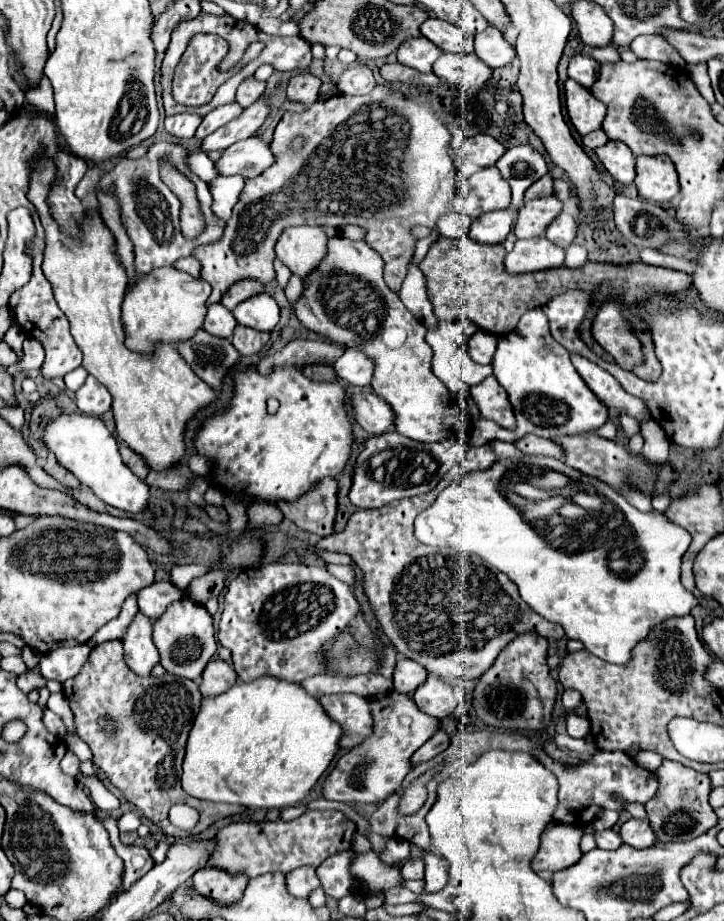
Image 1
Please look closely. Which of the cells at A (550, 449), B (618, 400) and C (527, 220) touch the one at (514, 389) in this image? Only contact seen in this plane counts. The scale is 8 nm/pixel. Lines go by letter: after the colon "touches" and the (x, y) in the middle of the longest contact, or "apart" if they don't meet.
A: touches (537, 436)
B: touches (588, 386)
C: apart

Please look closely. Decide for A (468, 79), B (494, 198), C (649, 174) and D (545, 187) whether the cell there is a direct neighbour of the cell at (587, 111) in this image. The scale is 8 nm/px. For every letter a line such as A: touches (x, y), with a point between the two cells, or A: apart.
A: apart
B: apart
C: apart
D: apart

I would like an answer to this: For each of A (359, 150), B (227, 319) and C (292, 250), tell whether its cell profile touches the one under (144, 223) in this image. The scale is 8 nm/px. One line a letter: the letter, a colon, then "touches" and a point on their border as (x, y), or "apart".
A: touches (210, 242)
B: apart
C: apart

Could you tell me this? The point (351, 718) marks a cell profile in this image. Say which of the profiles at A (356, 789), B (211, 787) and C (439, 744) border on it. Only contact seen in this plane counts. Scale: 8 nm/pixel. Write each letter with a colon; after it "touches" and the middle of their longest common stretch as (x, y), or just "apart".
A: touches (371, 726)
B: touches (332, 721)
C: apart

